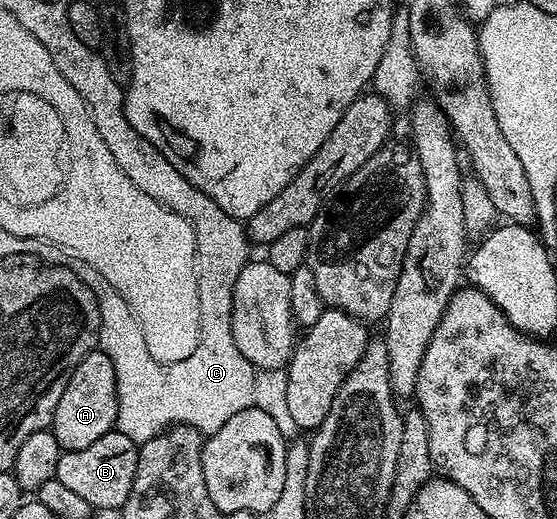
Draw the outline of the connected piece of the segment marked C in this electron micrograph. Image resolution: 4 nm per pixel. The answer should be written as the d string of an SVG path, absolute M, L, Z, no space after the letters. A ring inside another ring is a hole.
M99 55L95 59L95 64L63 64L63 74L86 100L98 133L117 158L117 166L125 170L133 186L149 192L154 200L161 202L173 212L181 213L184 218L194 223L197 242L195 254L199 266L199 297L201 298L201 342L197 350L188 360L182 360L176 364L159 364L145 346L145 334L141 334L141 326L137 318L117 320L115 316L111 316L113 286L109 286L105 274L101 274L101 270L87 272L85 286L89 286L89 290L97 298L101 314L97 348L98 351L106 354L109 362L113 362L113 370L117 374L115 385L119 395L119 413L115 419L115 428L137 445L149 442L149 438L161 434L173 424L188 424L196 428L198 432L210 434L221 430L221 426L225 426L225 422L229 422L233 414L241 414L241 410L255 404L254 384L257 369L248 362L245 354L241 354L241 350L237 350L237 342L233 340L233 288L237 286L237 274L241 274L241 270L249 263L247 230L244 221L234 220L229 214L225 214L225 210L221 210L221 206L217 206L217 202L213 202L209 194L197 190L197 186L193 186L193 182L189 182L189 178L185 178L185 174L181 174L181 170L177 170L177 166L173 166L173 162L169 162L165 154L157 150L157 146L141 138L141 134L137 134L137 130L129 126L129 118L123 109L124 85L115 83L111 94L105 94L105 80L103 80L105 76L83 76L83 72L101 72L103 65L102 55Z

